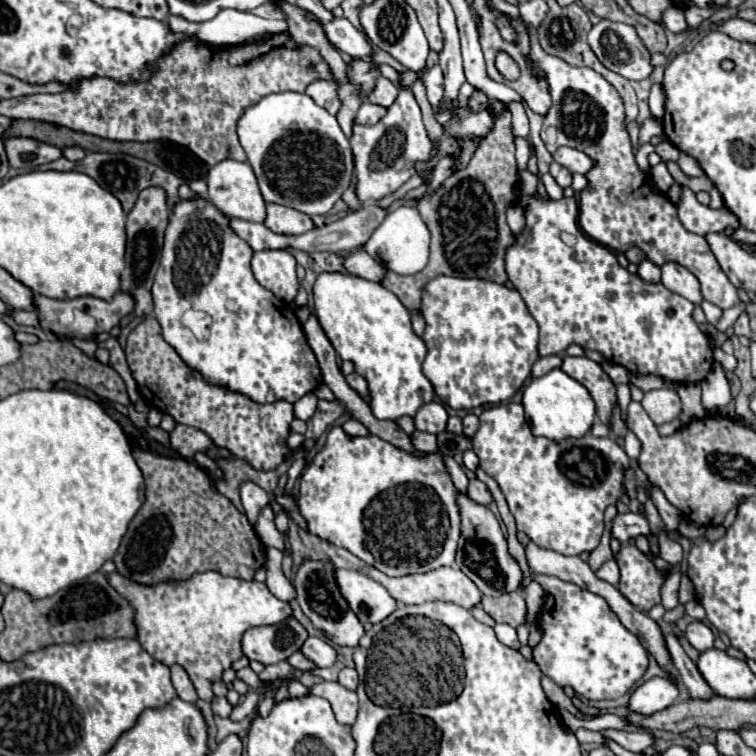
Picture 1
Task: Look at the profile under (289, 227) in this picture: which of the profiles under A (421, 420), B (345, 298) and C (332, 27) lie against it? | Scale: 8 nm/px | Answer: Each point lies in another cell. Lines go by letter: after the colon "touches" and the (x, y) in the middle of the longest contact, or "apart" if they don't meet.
A: apart
B: apart
C: apart

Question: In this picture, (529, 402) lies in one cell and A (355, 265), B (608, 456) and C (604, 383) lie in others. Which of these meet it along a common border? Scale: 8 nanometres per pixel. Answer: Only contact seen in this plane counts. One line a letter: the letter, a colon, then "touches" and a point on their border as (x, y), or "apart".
A: apart
B: touches (547, 437)
C: touches (583, 385)

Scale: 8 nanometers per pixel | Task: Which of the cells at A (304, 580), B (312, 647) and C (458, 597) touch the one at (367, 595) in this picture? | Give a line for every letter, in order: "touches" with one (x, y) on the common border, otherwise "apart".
A: touches (347, 600)
B: apart
C: touches (383, 585)

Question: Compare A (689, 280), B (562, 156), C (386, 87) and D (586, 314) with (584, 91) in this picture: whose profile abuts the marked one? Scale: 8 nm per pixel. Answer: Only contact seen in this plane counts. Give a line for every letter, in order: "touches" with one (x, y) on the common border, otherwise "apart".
A: touches (689, 271)
B: touches (579, 151)
C: apart
D: touches (587, 234)

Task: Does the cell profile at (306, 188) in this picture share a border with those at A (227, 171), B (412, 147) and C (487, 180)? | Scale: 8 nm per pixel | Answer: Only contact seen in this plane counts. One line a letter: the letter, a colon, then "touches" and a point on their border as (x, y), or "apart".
A: touches (257, 182)
B: touches (352, 156)
C: apart

